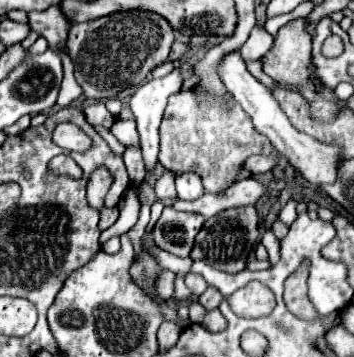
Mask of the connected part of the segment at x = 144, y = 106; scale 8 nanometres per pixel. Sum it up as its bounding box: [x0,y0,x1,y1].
[130,68,182,170]

